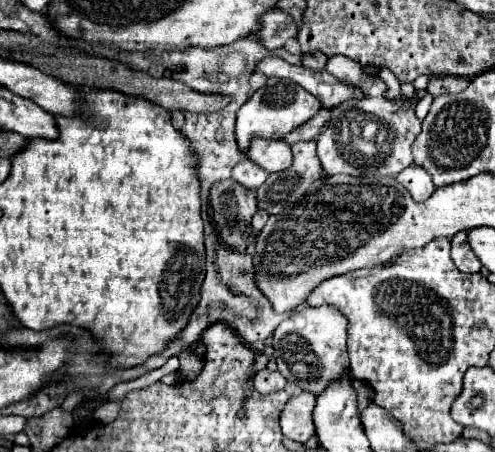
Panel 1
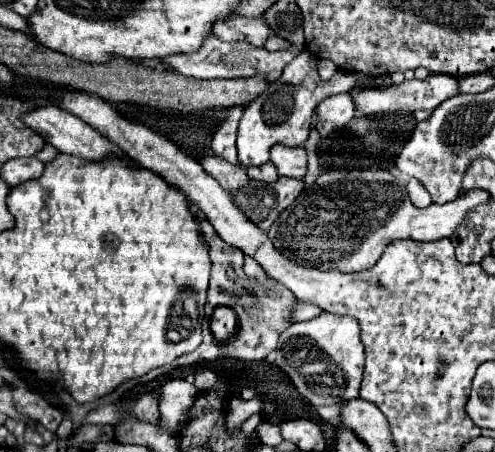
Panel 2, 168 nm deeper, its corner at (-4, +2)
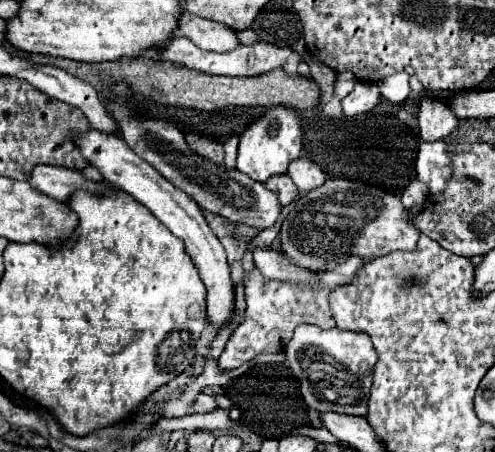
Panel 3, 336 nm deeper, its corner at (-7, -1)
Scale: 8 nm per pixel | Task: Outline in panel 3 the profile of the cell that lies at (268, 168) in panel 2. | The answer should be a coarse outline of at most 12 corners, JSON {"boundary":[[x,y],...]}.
{"boundary":[[288,175],[272,177],[266,187],[282,199],[282,207],[298,197]]}

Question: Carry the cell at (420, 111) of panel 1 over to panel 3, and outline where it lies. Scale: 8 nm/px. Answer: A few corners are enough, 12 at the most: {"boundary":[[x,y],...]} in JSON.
{"boundary":[[420,101],[420,138],[436,141],[460,119],[446,105]]}

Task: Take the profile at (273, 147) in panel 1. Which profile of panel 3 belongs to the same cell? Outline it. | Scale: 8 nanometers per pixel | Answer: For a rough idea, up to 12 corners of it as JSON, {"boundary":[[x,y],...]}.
{"boundary":[[306,157],[290,163],[288,177],[300,193],[326,181],[326,173]]}

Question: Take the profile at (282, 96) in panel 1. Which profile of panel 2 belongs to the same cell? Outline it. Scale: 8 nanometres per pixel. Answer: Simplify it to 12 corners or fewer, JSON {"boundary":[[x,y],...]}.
{"boundary":[[303,50],[243,108],[241,164],[301,146],[317,104],[359,86],[339,70],[323,82]]}

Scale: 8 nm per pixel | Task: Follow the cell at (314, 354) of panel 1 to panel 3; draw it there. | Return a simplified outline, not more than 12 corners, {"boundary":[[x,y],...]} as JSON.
{"boundary":[[298,325],[286,347],[304,403],[366,417],[376,349]]}

